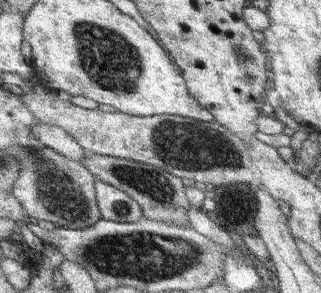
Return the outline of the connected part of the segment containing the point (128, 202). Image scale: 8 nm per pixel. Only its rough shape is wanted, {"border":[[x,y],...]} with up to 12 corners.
{"border":[[95,178],[103,219],[139,222],[144,208],[126,192]]}

